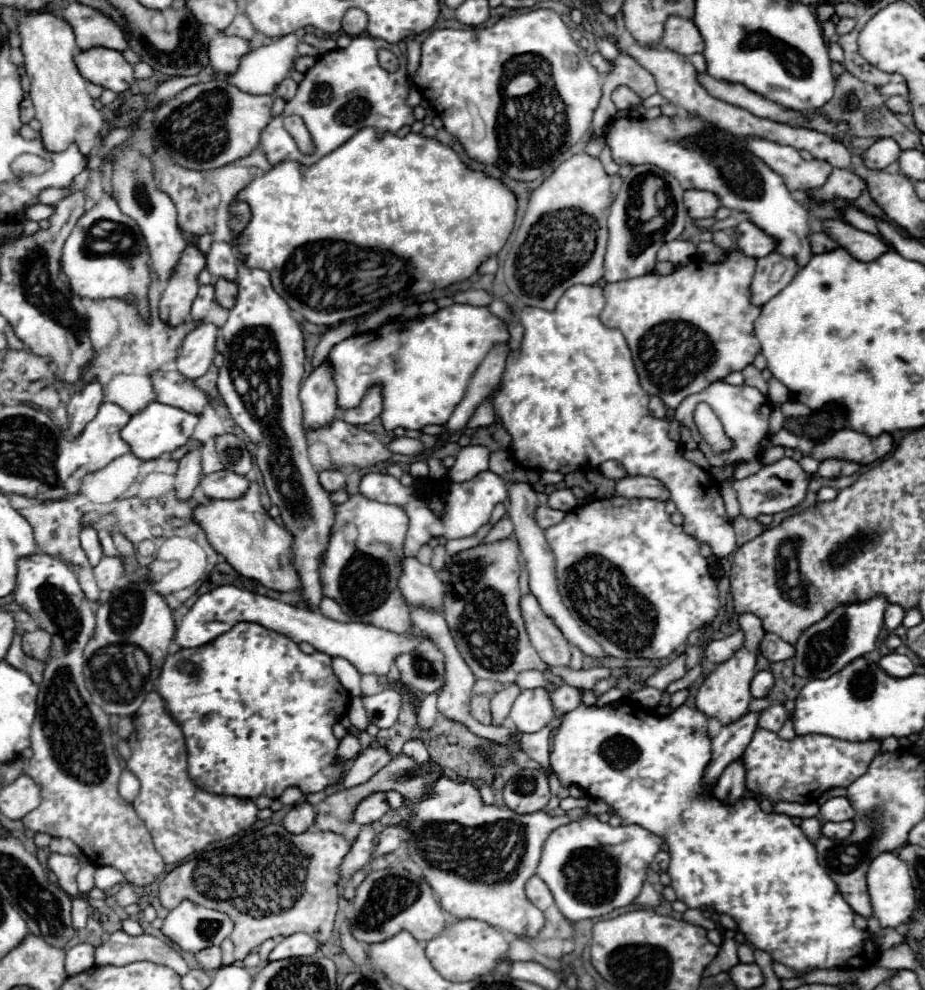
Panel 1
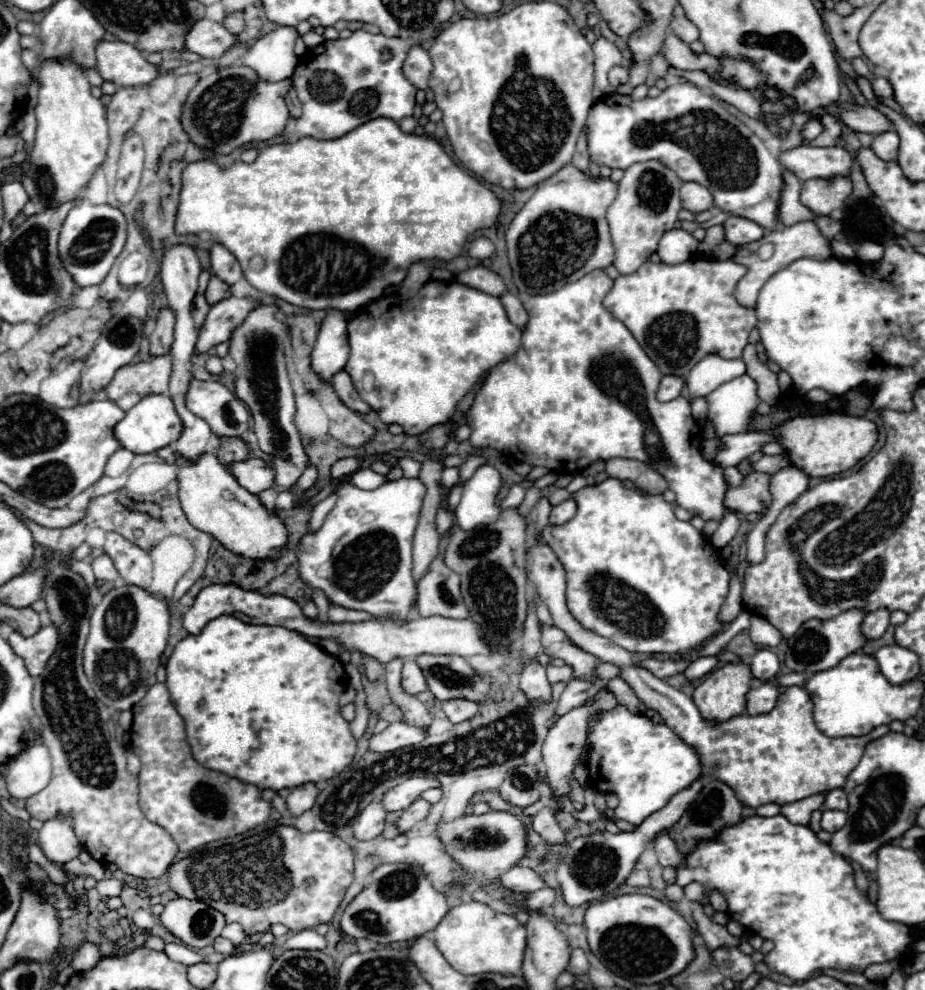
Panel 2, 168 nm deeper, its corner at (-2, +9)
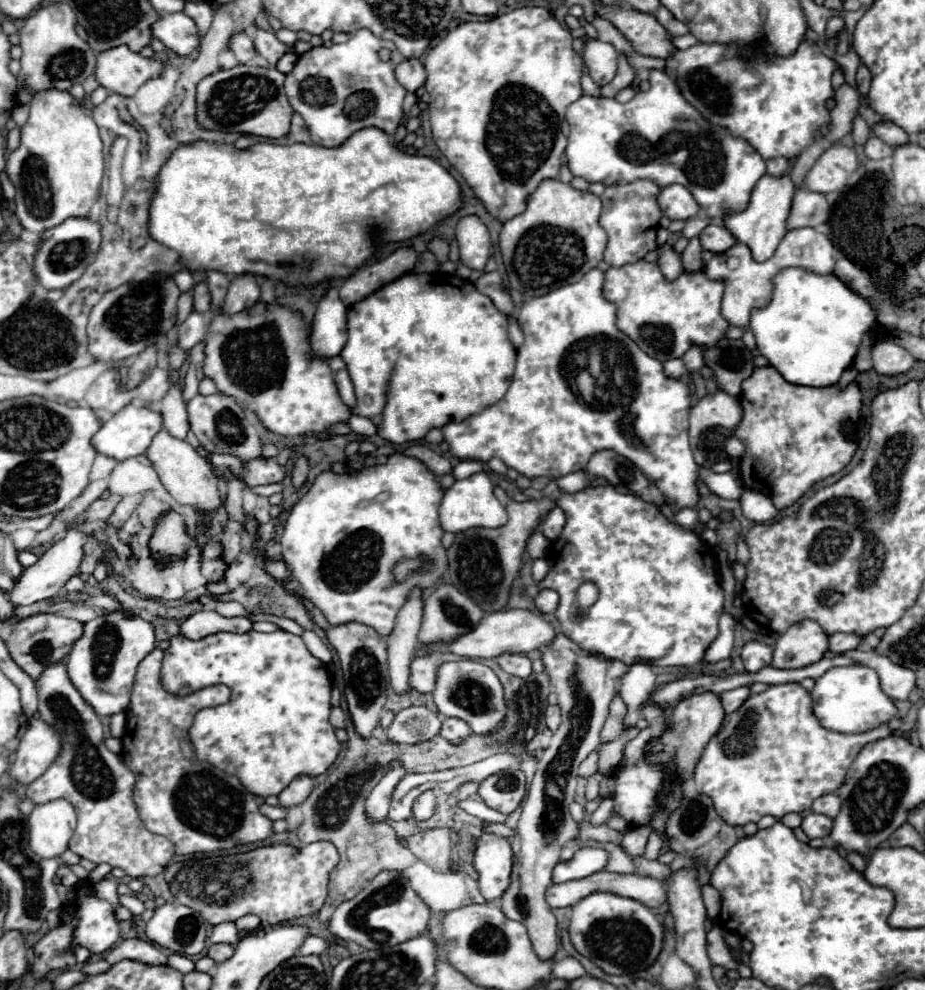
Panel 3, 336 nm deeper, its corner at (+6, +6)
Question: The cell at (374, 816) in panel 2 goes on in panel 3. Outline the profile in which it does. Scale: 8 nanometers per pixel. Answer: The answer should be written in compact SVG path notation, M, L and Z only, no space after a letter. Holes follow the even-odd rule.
M391 761L389 771L385 773L385 777L375 785L375 789L369 793L365 807L367 807L367 815L375 821L381 821L387 817L389 811L389 801L391 801L391 793L395 789L395 785L399 783L399 779L405 775L405 767L401 761Z

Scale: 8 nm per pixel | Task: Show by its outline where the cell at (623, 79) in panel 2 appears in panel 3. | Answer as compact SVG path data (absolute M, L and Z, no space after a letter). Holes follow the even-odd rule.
M587 39L583 45L583 63L597 85L607 85L617 71L619 53L611 43L601 39Z

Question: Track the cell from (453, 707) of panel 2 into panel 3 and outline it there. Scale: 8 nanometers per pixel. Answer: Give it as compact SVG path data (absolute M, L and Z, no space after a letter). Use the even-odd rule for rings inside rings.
M445 717L443 719L443 727L441 727L441 737L447 739L449 743L463 743L465 739L469 739L471 729L465 721L461 719L453 719L453 717Z

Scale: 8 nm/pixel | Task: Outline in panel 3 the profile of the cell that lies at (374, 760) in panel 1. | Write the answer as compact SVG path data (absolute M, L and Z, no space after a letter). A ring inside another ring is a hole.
M427 707L401 709L387 729L387 737L397 743L419 743L435 737L441 731L443 715Z

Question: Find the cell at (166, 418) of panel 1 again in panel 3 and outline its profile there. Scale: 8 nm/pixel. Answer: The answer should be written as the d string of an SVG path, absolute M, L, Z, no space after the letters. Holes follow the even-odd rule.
M127 405L123 407L119 413L115 413L107 423L101 425L101 429L95 433L93 437L93 447L97 449L97 453L113 457L117 461L125 461L129 457L137 457L143 455L147 451L147 447L151 445L151 439L157 435L157 431L161 429L163 421L161 415L155 413L149 407L143 405Z

